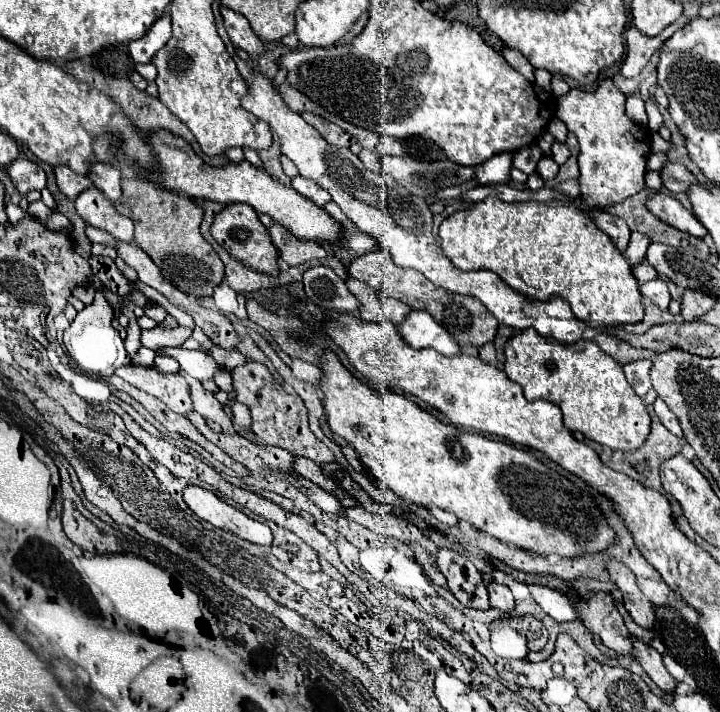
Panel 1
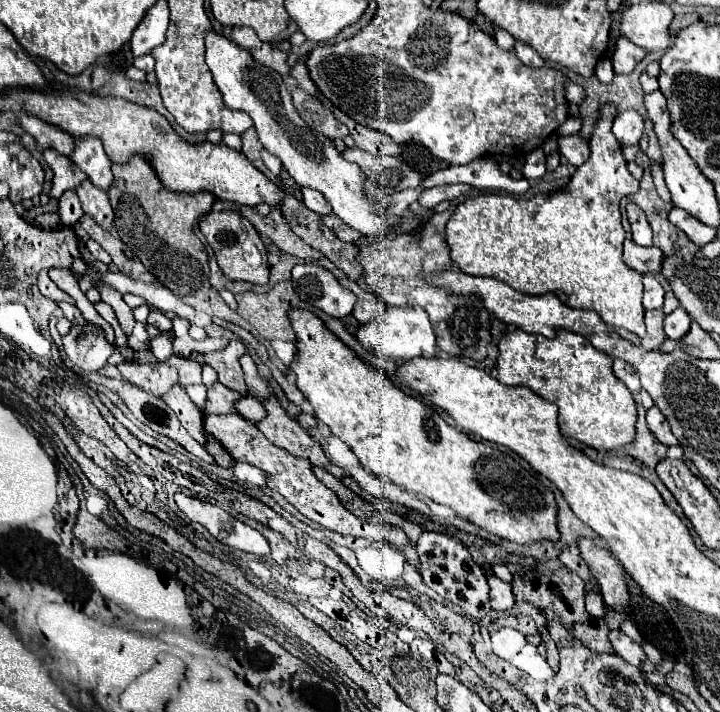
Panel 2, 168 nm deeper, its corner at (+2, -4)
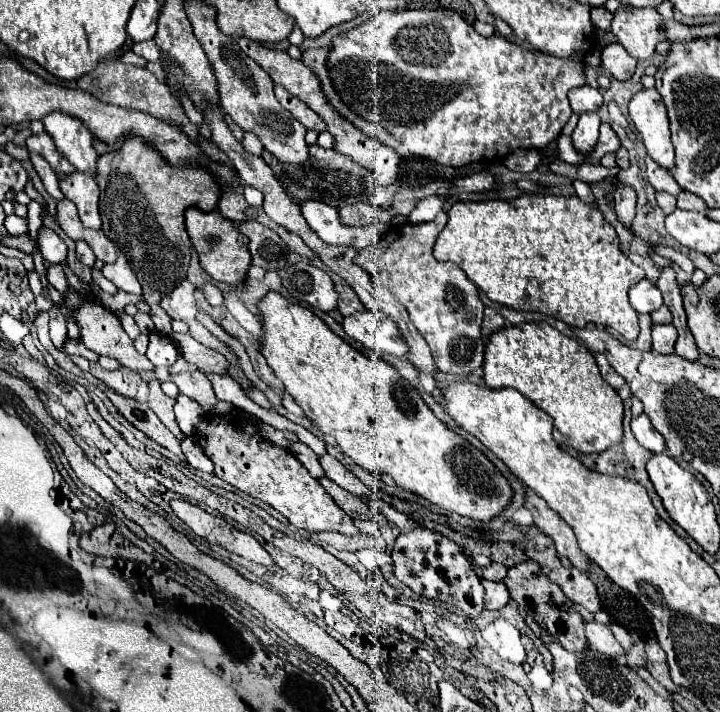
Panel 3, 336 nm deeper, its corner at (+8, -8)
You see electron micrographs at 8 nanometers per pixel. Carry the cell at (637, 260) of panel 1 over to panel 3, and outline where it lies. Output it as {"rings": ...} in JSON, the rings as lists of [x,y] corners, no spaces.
{"rings":[[[616,184],[616,214],[618,214],[618,220],[626,226],[626,228],[632,228],[632,222],[634,222],[634,216],[636,216],[636,194],[634,190],[630,190],[628,186],[622,186],[622,184]]]}

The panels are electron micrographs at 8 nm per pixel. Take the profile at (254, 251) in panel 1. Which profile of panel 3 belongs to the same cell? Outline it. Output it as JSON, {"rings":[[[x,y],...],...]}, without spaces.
{"rings":[[[188,208],[184,218],[186,218],[186,230],[190,234],[190,240],[192,240],[194,248],[198,250],[202,268],[216,282],[240,286],[246,280],[246,272],[250,268],[250,262],[252,262],[250,252],[248,252],[248,238],[244,234],[240,234],[240,230],[236,228],[236,224],[232,220],[220,216],[218,212],[204,214],[198,208]]]}

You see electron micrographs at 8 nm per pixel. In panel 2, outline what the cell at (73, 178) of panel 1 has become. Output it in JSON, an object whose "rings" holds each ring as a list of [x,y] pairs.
{"rings":[[[44,150],[42,154],[44,154],[44,160],[48,162],[48,166],[54,172],[54,186],[48,194],[50,198],[60,198],[64,190],[74,190],[82,180],[88,178],[82,170],[78,170],[74,166],[74,162],[68,156],[54,152],[54,150]]]}

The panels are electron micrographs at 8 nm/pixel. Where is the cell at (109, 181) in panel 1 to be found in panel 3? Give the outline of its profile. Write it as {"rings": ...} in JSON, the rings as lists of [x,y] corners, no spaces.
{"rings":[[[52,112],[42,120],[46,132],[54,138],[58,152],[78,170],[84,174],[96,174],[96,150],[94,150],[94,136],[92,132],[76,118]]]}

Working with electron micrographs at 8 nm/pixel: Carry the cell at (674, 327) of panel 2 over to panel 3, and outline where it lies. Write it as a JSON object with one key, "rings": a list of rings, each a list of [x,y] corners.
{"rings":[[[654,324],[652,326],[652,350],[658,354],[674,354],[674,344],[678,330],[674,324]]]}

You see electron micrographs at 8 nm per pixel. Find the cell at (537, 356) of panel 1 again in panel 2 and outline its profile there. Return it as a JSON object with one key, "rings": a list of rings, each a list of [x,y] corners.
{"rings":[[[512,330],[498,342],[498,380],[504,386],[528,386],[538,396],[558,406],[560,432],[576,438],[596,450],[616,450],[634,438],[636,402],[628,388],[614,376],[612,358],[596,350],[584,336],[568,330],[556,332],[556,338]]]}

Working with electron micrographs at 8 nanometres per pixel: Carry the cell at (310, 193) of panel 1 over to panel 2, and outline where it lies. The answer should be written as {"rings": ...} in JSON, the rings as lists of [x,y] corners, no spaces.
{"rings":[[[302,188],[302,202],[304,202],[312,212],[316,212],[316,214],[320,214],[320,216],[332,212],[330,202],[328,202],[320,192],[316,192],[316,190],[312,190],[312,188]]]}

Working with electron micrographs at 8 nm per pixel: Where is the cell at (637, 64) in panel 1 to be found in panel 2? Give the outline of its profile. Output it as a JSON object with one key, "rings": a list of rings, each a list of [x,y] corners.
{"rings":[[[620,36],[616,42],[616,48],[612,52],[612,66],[616,74],[628,74],[634,70],[634,66],[646,56],[646,50],[636,48],[628,38]]]}

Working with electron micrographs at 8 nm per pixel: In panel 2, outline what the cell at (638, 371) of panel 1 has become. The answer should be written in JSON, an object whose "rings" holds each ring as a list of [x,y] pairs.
{"rings":[[[616,358],[614,364],[612,364],[612,370],[614,370],[616,378],[622,380],[622,382],[626,384],[626,388],[628,388],[634,396],[640,392],[640,380],[638,380],[636,370],[632,370],[632,366],[628,366],[624,360],[618,360],[618,358]]]}

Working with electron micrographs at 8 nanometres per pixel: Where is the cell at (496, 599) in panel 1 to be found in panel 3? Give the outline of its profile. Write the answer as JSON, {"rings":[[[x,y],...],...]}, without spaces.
{"rings":[[[482,580],[482,586],[484,586],[484,606],[488,610],[500,610],[508,604],[510,600],[510,594],[508,594],[508,588],[502,584],[502,582],[488,582],[488,580]]]}

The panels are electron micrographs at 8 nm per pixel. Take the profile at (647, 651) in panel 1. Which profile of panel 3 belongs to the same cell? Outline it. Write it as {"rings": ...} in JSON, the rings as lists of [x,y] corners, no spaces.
{"rings":[[[588,622],[586,624],[586,638],[590,642],[592,648],[596,648],[598,652],[610,656],[610,658],[618,658],[618,656],[626,656],[626,650],[616,642],[614,634],[610,632],[608,626],[598,624],[598,622]]]}

